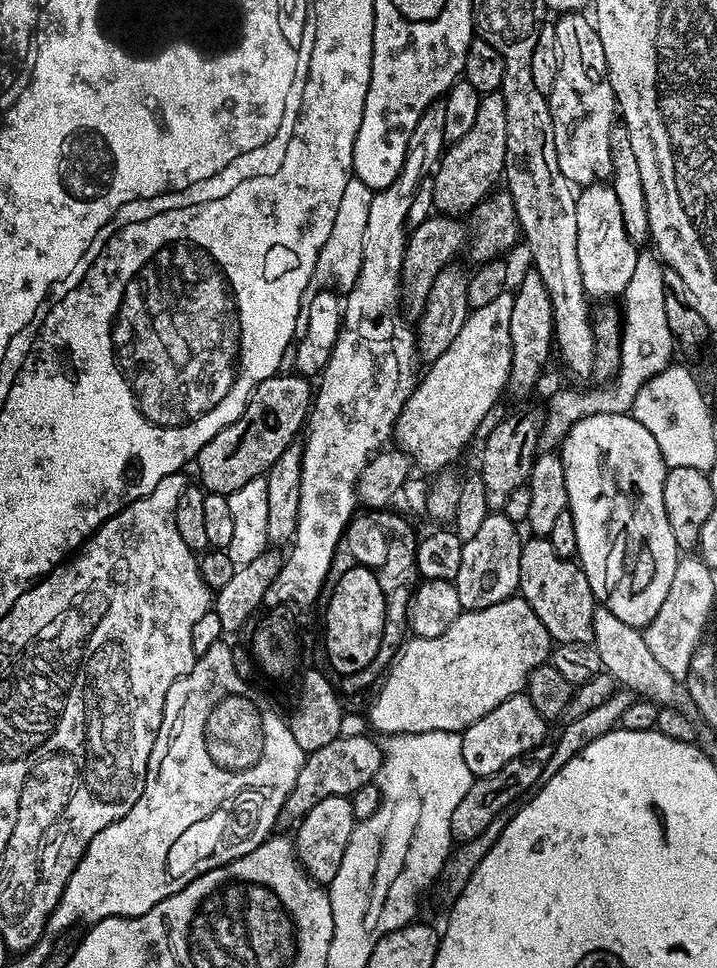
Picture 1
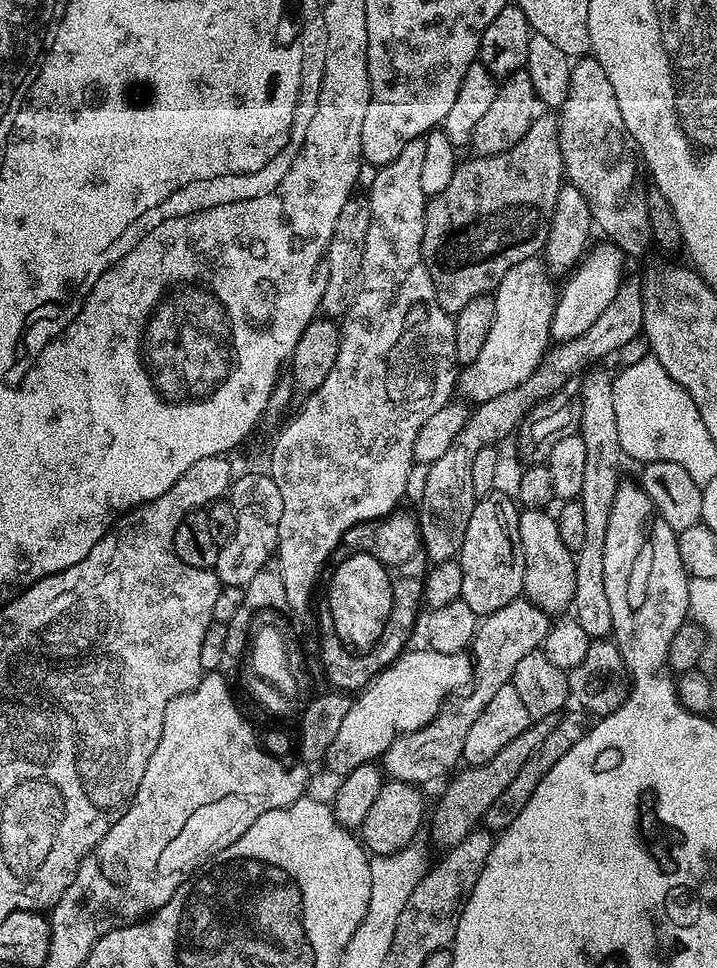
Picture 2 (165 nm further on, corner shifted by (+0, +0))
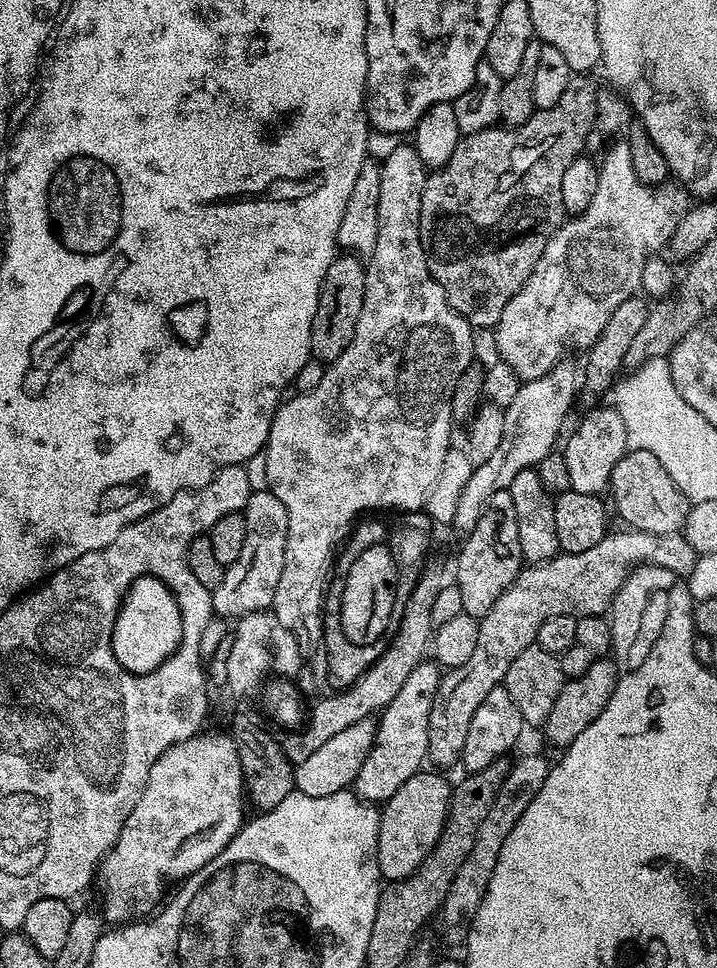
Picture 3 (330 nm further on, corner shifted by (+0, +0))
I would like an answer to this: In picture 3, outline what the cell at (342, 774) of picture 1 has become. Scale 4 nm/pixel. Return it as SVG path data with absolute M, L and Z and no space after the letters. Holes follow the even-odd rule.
M621 528L622 530L616 532L616 530L608 533L602 541L598 542L597 546L592 546L588 550L578 551L578 552L562 552L559 556L556 556L553 559L547 560L544 563L525 565L519 572L518 578L514 580L514 582L509 586L507 590L502 594L502 598L498 598L498 602L494 602L494 606L490 606L490 610L486 613L485 616L479 617L480 621L480 629L478 630L478 647L474 650L474 655L470 657L469 660L463 666L458 666L457 668L447 669L441 675L440 685L438 686L438 690L436 691L436 697L434 698L434 706L430 710L430 726L428 727L428 760L431 761L437 769L440 770L448 770L444 768L448 768L452 763L457 763L460 760L460 755L462 754L462 750L466 746L466 733L470 730L470 721L474 718L474 713L478 711L478 706L482 706L482 702L486 698L486 694L490 694L490 690L494 690L495 688L501 687L504 683L504 675L506 674L506 670L510 670L510 662L514 662L514 658L518 658L518 654L522 654L522 650L526 650L531 644L536 643L536 635L538 634L538 630L542 626L542 622L546 622L546 618L550 618L551 616L574 616L574 617L582 617L582 616L601 616L603 617L605 613L611 609L612 599L618 594L618 590L621 585L624 584L625 578L628 577L629 573L633 571L635 568L641 566L649 566L658 570L663 570L667 572L672 572L676 576L681 578L686 578L689 573L692 572L694 566L696 565L698 559L698 553L694 550L692 546L688 542L686 542L683 533L674 533L671 532L668 535L656 535L650 534L649 532L638 531L636 529L629 528Z

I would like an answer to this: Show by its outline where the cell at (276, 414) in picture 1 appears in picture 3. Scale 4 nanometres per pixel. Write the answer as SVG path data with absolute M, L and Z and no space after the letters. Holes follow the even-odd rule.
M340 254L333 260L330 270L320 287L318 310L314 314L310 342L312 356L325 362L336 360L350 346L354 330L358 326L358 314L362 314L362 302L366 294L366 264L355 254Z

